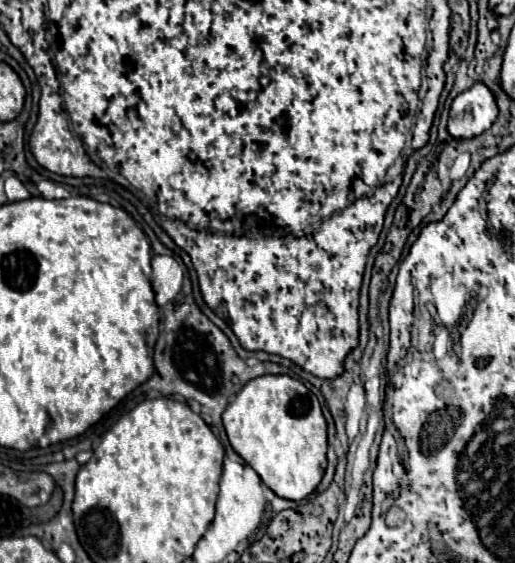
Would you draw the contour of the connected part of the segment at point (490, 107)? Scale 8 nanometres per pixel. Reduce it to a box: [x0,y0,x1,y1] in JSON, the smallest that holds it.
[447,81,499,139]

